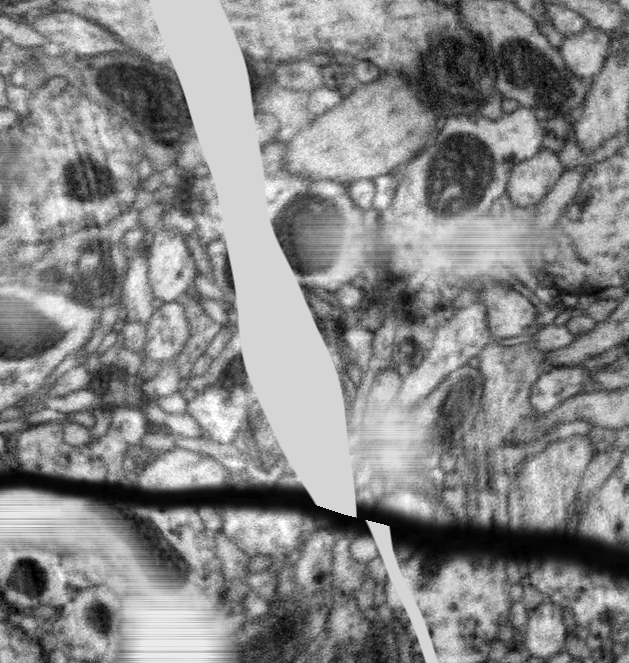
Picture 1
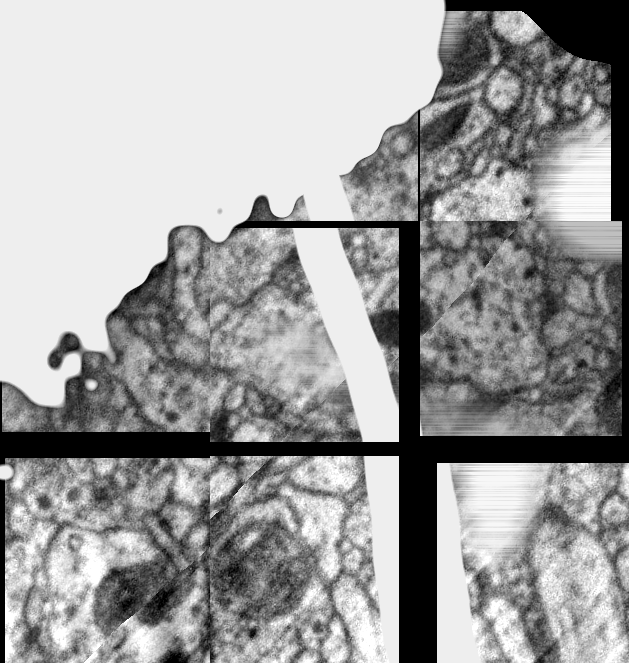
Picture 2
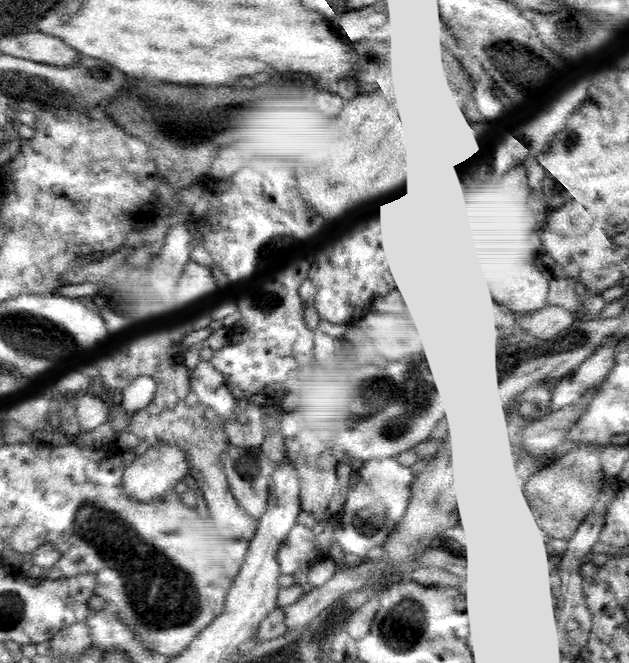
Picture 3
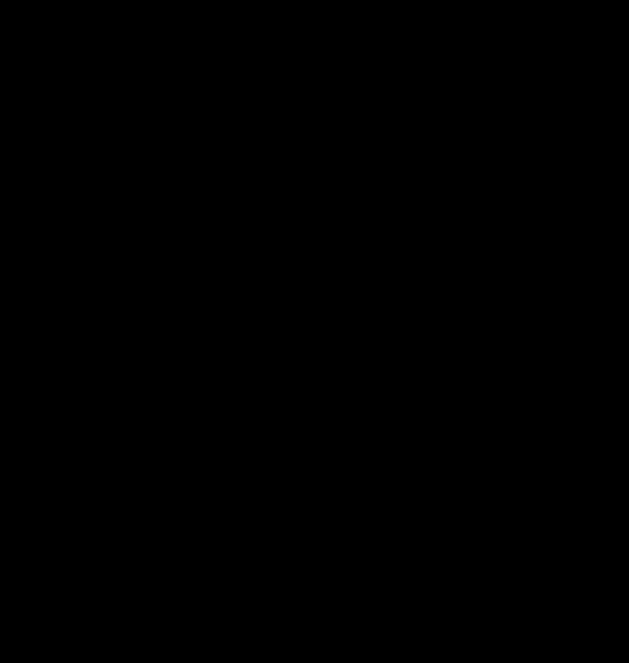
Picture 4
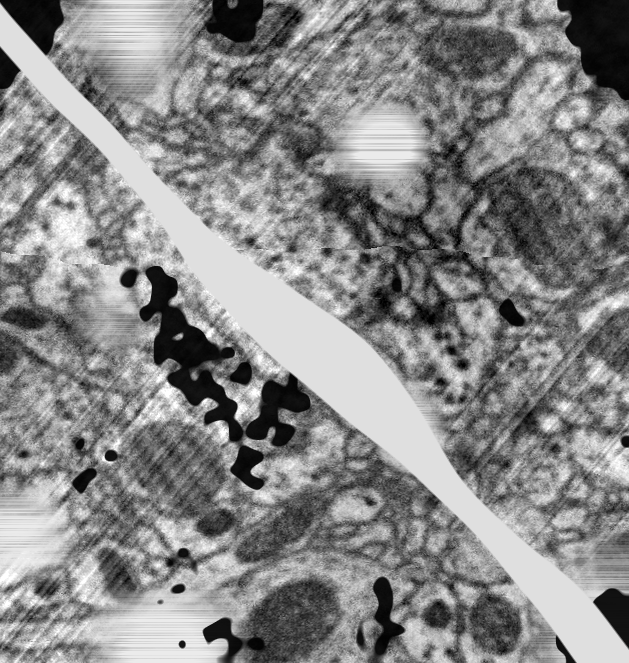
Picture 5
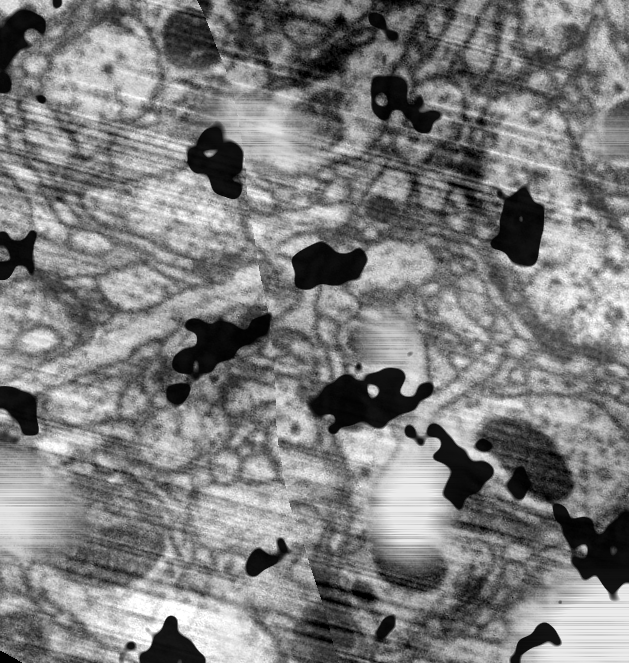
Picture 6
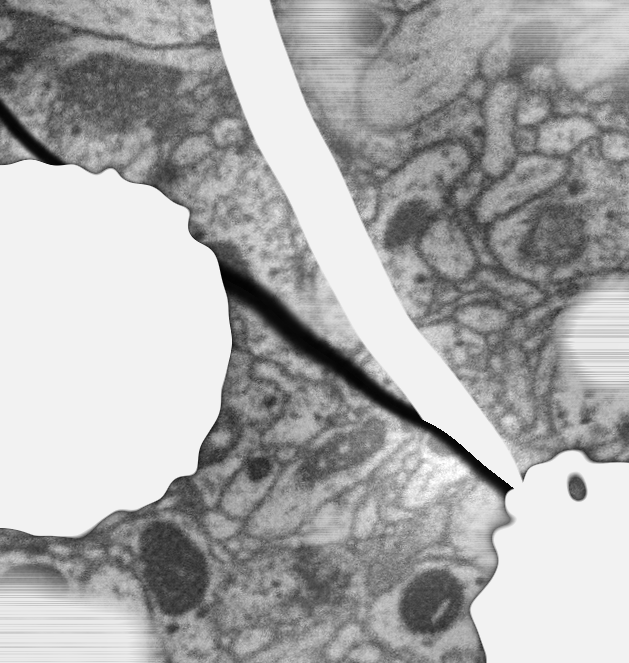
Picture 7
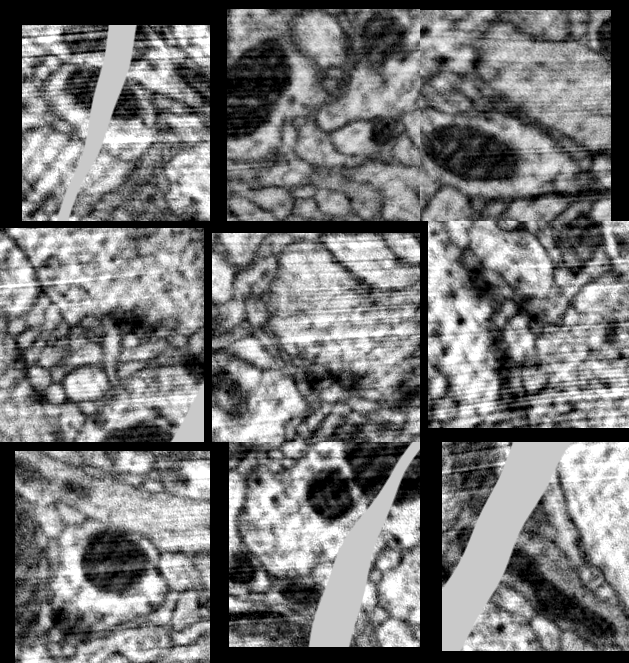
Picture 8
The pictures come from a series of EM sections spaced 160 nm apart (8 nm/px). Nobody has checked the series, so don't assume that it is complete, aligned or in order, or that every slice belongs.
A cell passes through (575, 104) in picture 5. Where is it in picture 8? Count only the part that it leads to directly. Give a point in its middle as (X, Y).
(407, 247)

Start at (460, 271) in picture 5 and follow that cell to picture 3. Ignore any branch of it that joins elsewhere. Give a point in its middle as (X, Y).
(547, 323)

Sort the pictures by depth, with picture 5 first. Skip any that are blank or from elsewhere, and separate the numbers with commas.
5, 2, 7, 8, 3, 1, 6

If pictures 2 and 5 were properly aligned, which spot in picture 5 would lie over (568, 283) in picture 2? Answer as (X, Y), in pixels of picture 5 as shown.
(169, 132)

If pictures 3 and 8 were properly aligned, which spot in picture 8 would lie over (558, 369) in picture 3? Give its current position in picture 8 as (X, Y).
(205, 118)

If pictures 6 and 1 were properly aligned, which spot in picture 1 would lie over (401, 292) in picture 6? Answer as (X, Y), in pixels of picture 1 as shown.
(193, 432)

